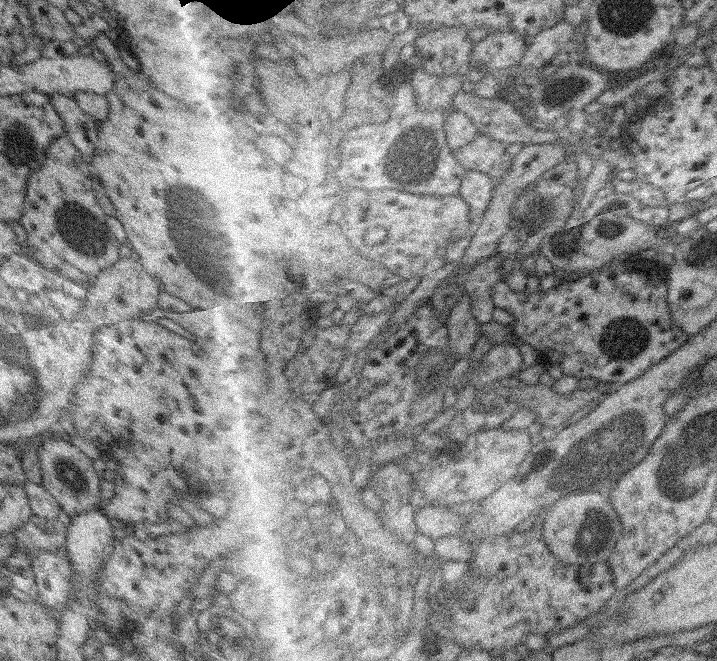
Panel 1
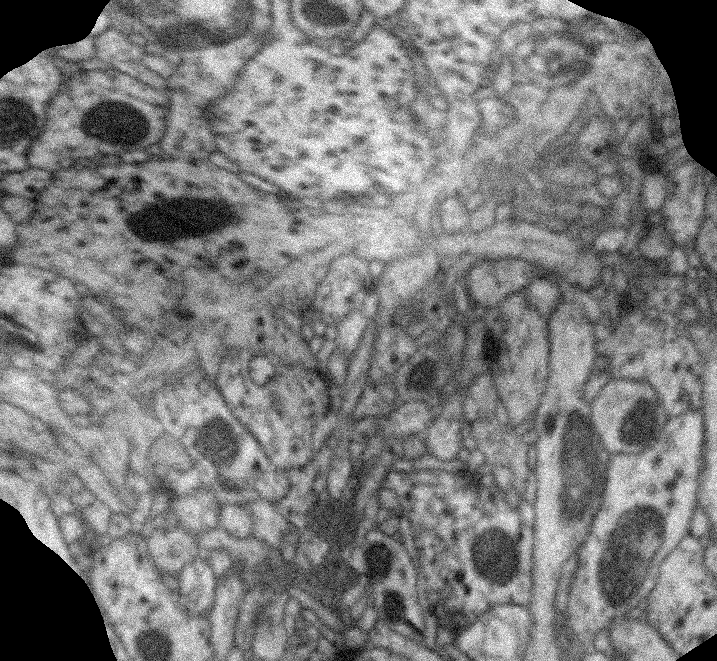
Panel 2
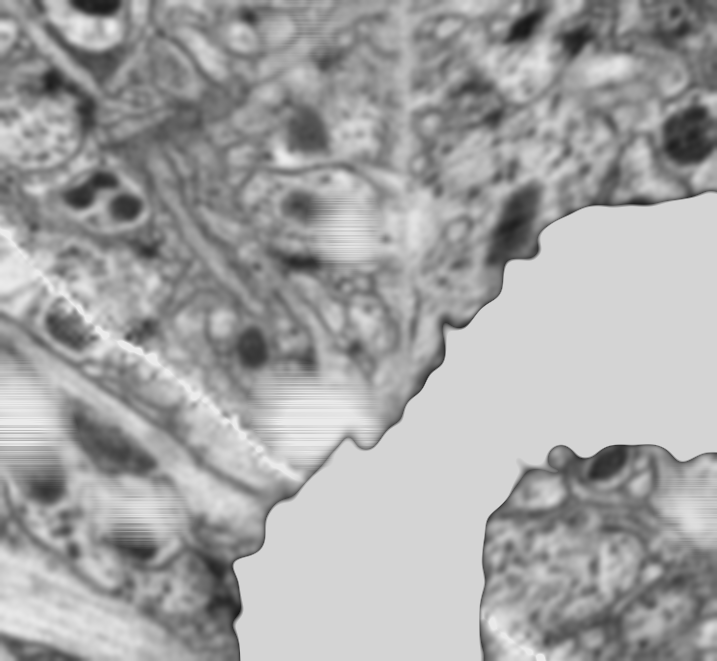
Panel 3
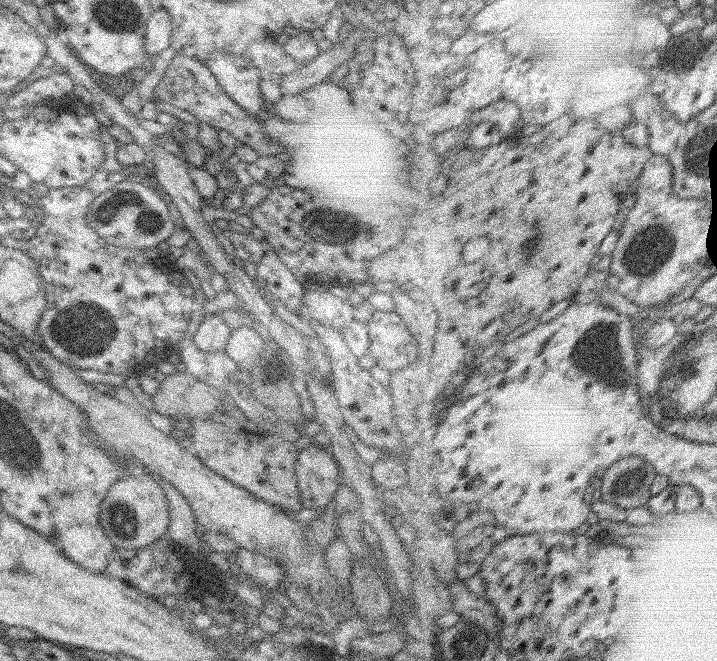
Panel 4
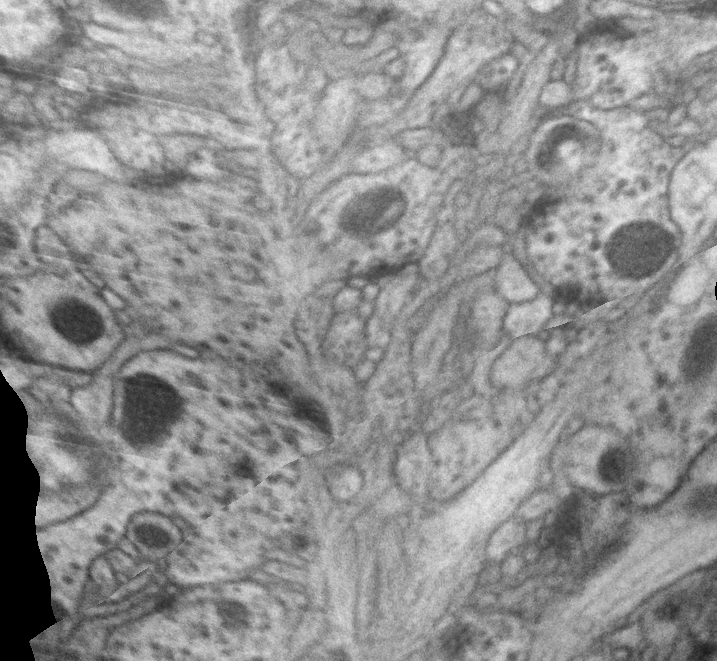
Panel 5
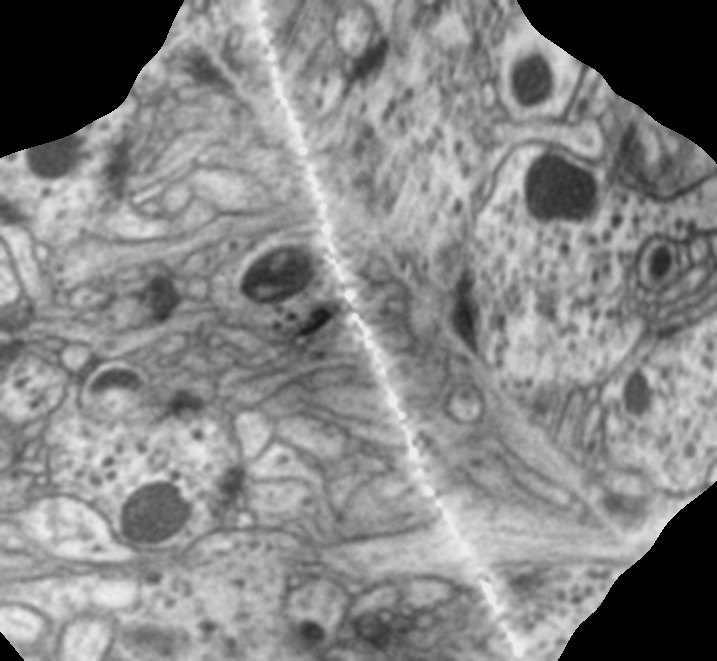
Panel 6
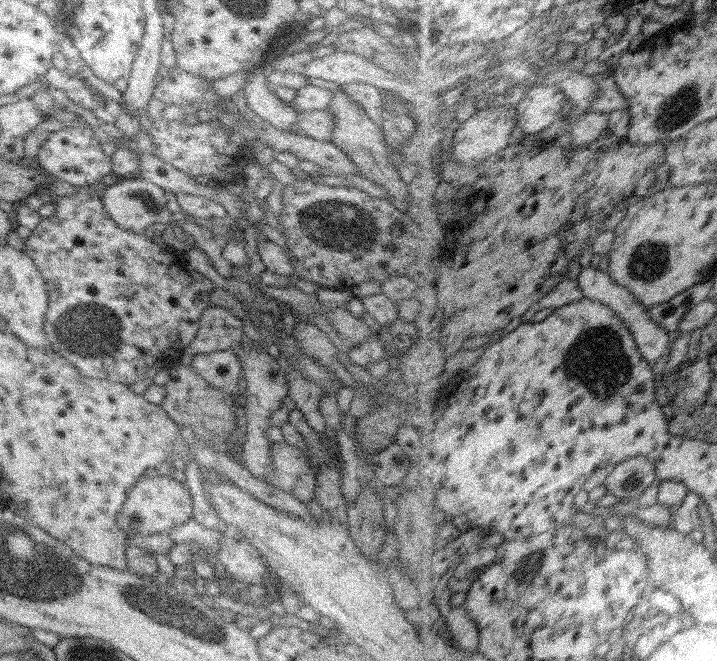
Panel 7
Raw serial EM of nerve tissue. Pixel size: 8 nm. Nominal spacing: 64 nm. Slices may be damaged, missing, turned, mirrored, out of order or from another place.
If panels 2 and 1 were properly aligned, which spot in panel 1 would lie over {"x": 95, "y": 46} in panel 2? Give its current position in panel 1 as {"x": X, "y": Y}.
{"x": 6, "y": 257}

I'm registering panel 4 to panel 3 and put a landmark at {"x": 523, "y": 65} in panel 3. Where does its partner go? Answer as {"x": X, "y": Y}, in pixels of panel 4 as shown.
{"x": 543, "y": 83}

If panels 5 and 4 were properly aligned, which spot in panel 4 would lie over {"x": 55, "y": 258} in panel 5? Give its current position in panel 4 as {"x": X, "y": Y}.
{"x": 652, "y": 189}

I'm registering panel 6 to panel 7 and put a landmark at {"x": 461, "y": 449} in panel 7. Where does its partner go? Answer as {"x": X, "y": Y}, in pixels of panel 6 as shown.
{"x": 508, "y": 346}

